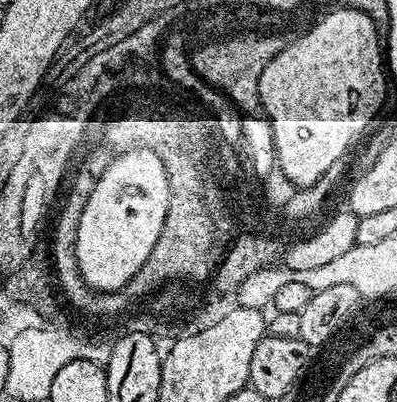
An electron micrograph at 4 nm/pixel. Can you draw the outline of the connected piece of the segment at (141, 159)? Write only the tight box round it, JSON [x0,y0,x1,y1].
[79,147,171,293]

